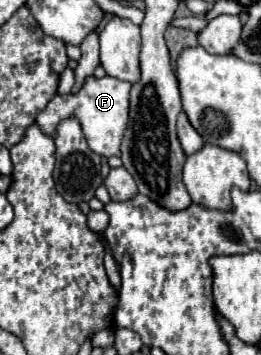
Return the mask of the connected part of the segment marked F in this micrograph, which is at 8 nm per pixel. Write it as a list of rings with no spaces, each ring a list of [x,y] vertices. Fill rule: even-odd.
[[[88,77],[84,87],[72,95],[56,95],[48,107],[44,111],[38,113],[36,123],[42,127],[44,133],[48,135],[56,135],[56,125],[64,119],[64,117],[76,117],[82,123],[86,141],[90,145],[90,149],[100,155],[100,157],[120,157],[120,143],[124,137],[124,129],[128,125],[128,97],[130,97],[130,83],[126,81],[118,81],[114,77]]]

